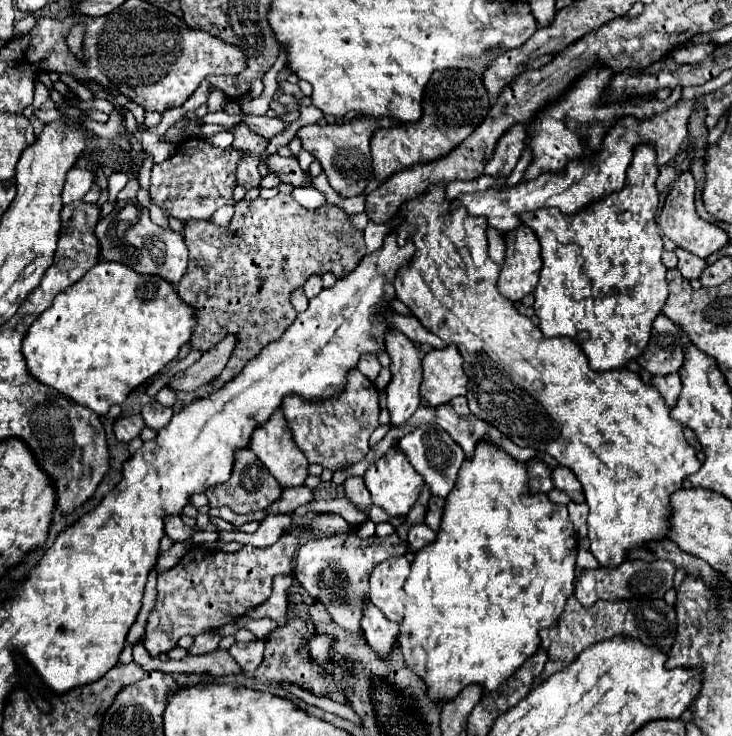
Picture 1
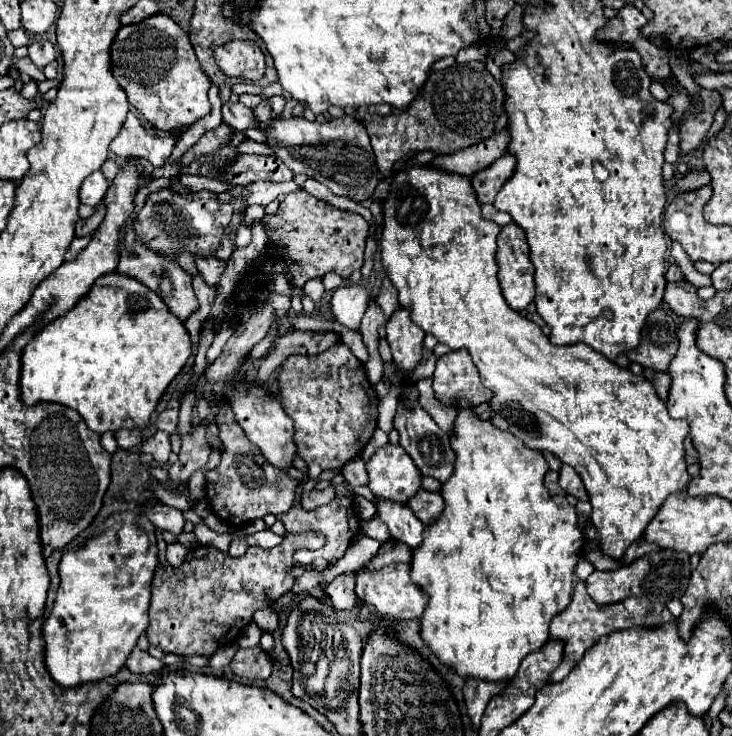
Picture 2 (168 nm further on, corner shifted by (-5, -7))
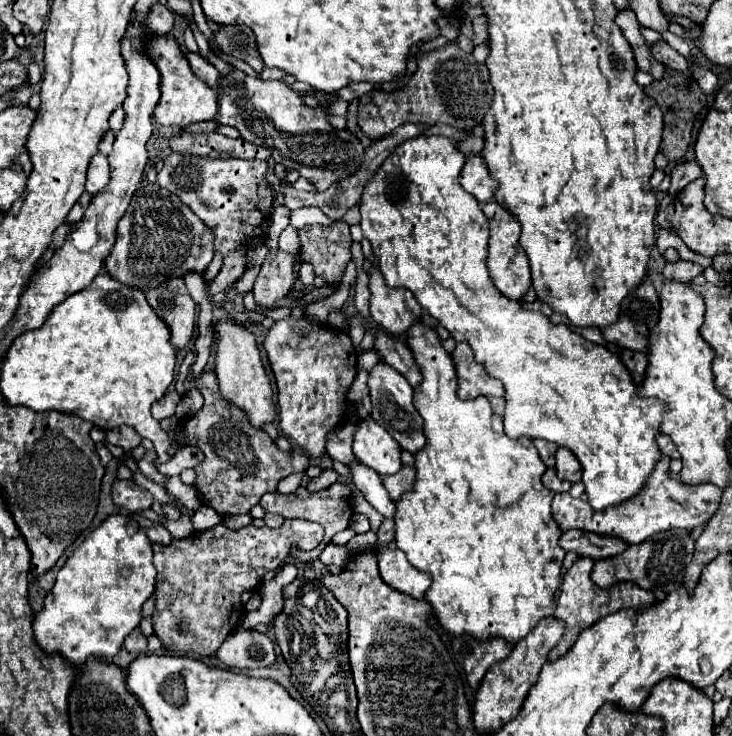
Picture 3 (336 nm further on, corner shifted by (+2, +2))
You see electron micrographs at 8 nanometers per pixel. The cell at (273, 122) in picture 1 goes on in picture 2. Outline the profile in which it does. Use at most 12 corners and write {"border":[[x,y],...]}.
{"border":[[242,103],[222,105],[222,121],[236,131],[262,131]]}

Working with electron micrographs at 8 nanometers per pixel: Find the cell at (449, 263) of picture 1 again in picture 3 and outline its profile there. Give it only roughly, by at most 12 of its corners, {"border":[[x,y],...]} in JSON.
{"border":[[455,140],[399,144],[359,210],[505,384],[505,432],[569,448],[593,510],[655,468],[665,404],[497,292]]}

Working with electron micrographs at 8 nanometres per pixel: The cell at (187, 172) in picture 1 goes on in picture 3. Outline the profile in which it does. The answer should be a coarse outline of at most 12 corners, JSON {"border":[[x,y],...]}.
{"border":[[157,184],[139,188],[105,270],[151,290],[203,272],[213,234]]}

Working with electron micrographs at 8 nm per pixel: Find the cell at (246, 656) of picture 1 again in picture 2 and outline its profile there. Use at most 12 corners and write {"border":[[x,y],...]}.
{"border":[[260,647],[238,649],[230,669],[268,679],[272,665]]}

